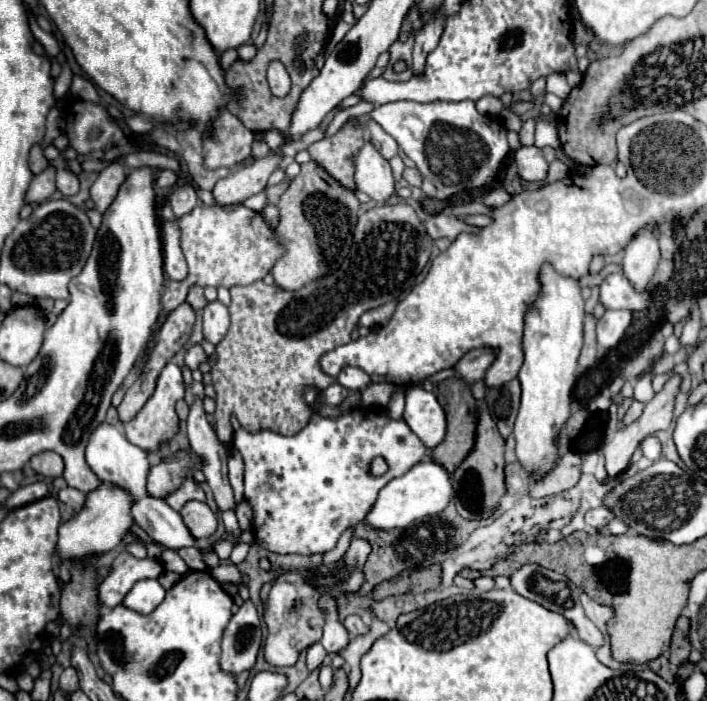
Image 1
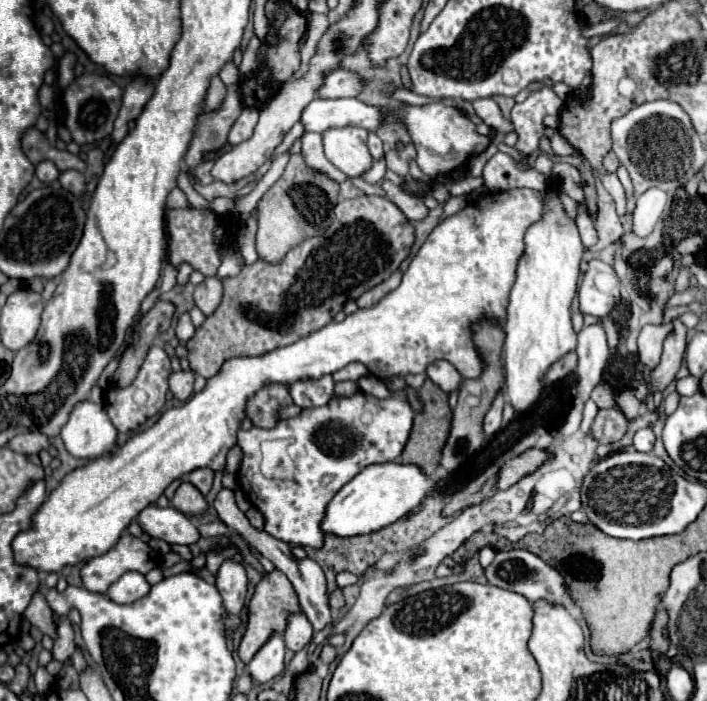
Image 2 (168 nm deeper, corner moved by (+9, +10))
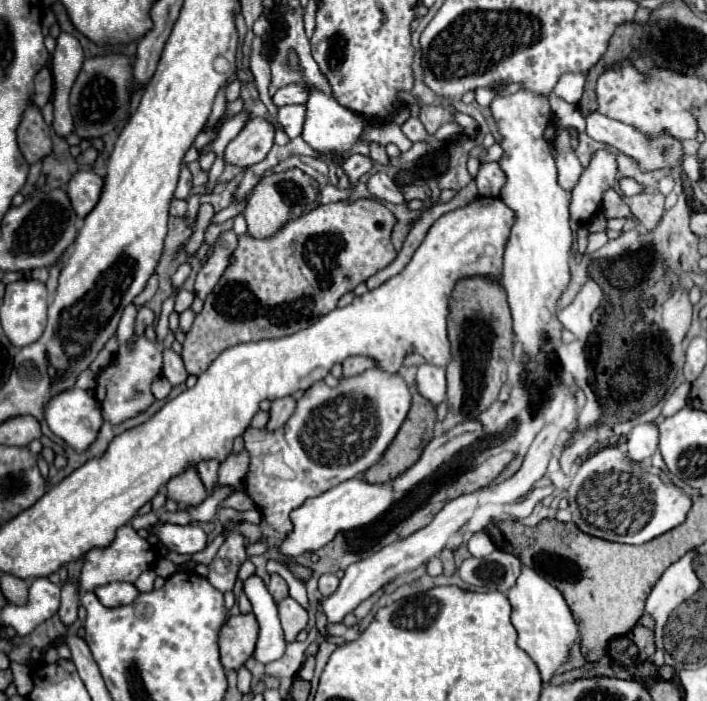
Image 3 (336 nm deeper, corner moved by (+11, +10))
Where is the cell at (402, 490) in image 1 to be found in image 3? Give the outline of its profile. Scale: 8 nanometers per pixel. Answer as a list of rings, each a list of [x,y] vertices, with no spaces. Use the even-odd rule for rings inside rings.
[[[364,477],[348,479],[334,489],[308,499],[302,507],[292,511],[294,531],[280,545],[280,553],[284,557],[298,557],[304,551],[316,551],[328,545],[338,533],[360,529],[372,521],[376,521],[394,499],[394,487],[390,483],[368,483]]]

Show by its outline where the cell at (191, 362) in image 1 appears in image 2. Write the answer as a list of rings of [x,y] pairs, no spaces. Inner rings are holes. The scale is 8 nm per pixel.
[[[188,311],[182,313],[180,319],[178,319],[178,325],[176,325],[176,337],[186,343],[186,341],[194,335],[194,331],[196,331],[196,327],[194,327],[192,321],[190,321],[190,313],[188,313]]]

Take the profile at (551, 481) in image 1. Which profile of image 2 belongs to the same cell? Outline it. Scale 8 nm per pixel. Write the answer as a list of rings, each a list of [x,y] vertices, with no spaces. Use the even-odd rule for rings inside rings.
[[[528,449],[516,457],[504,459],[500,463],[500,471],[498,471],[498,481],[496,487],[498,489],[508,489],[510,485],[514,485],[518,479],[522,479],[528,473],[534,473],[538,469],[538,465],[542,465],[550,455],[542,449]]]

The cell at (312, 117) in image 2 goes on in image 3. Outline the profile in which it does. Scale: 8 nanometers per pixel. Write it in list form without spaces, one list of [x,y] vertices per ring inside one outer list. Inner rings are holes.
[[[284,105],[284,107],[278,109],[278,117],[276,119],[272,119],[272,117],[268,117],[268,119],[272,123],[280,123],[288,137],[292,137],[292,139],[300,137],[300,129],[304,129],[304,105]]]

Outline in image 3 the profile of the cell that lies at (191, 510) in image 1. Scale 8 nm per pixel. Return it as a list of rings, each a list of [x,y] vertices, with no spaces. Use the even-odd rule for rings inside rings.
[[[190,467],[182,475],[170,479],[166,485],[166,491],[168,491],[168,499],[176,501],[180,507],[196,507],[208,495],[194,467]]]

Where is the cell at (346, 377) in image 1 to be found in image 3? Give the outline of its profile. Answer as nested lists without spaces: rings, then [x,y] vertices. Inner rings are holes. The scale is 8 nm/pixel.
[[[356,355],[356,357],[348,357],[344,363],[344,377],[354,377],[356,373],[364,373],[366,369],[372,369],[374,367],[374,361],[368,359],[368,357],[362,357],[362,355]]]

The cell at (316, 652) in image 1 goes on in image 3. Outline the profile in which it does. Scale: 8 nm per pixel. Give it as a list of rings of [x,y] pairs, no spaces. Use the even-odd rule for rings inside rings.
[[[286,597],[278,605],[278,613],[280,613],[286,643],[294,643],[298,633],[304,631],[308,625],[308,611],[300,603],[296,603],[292,597]]]

